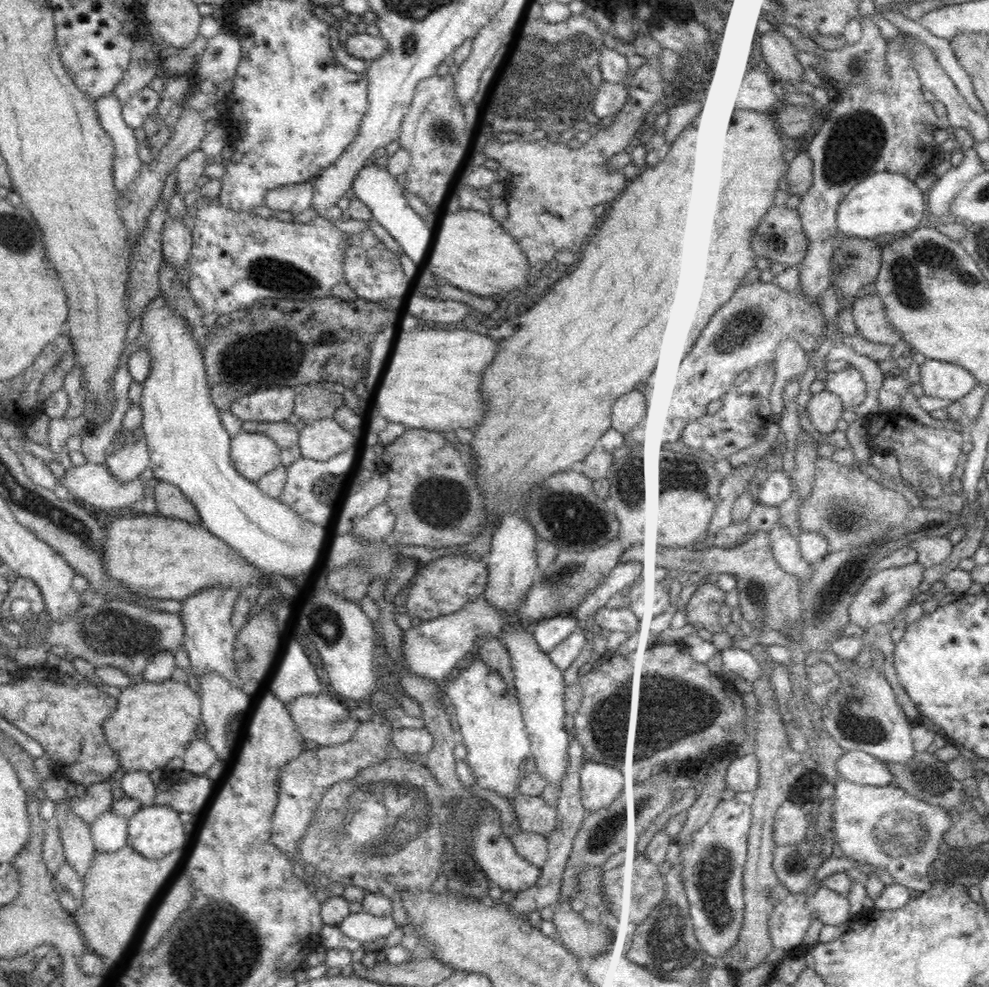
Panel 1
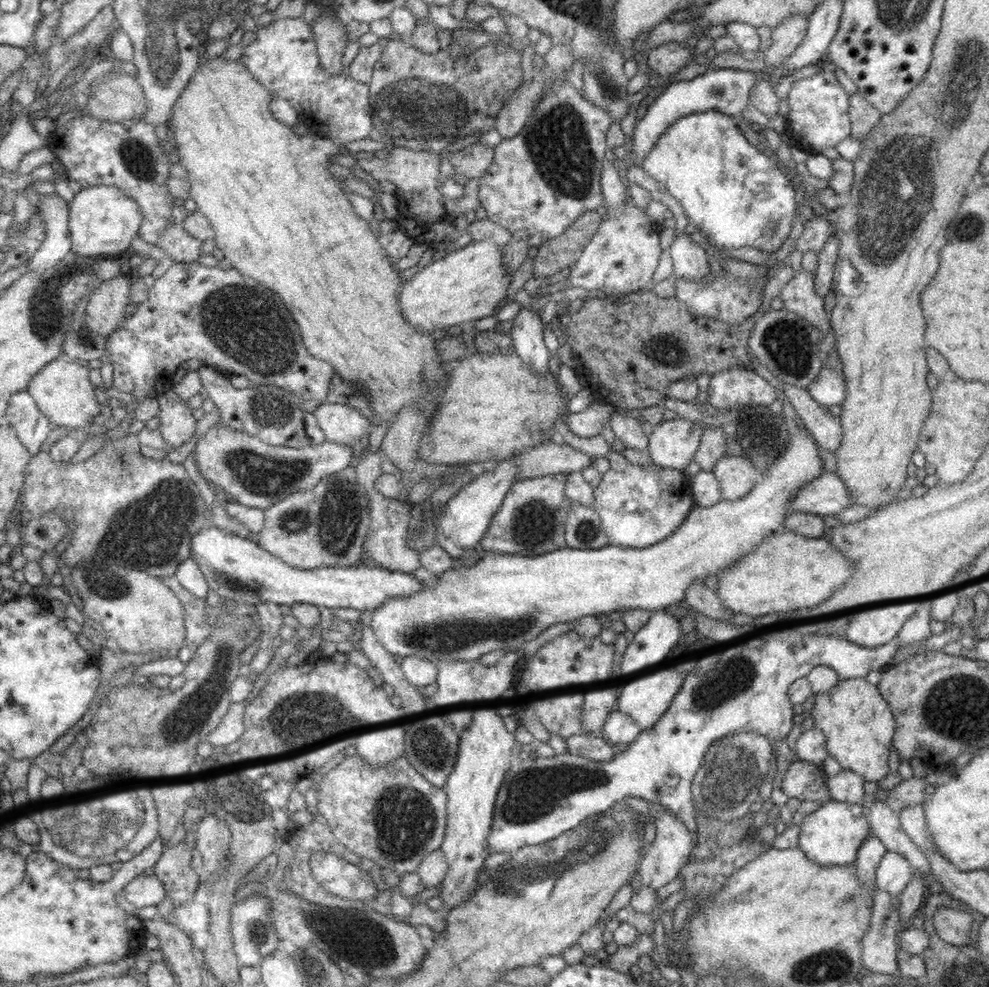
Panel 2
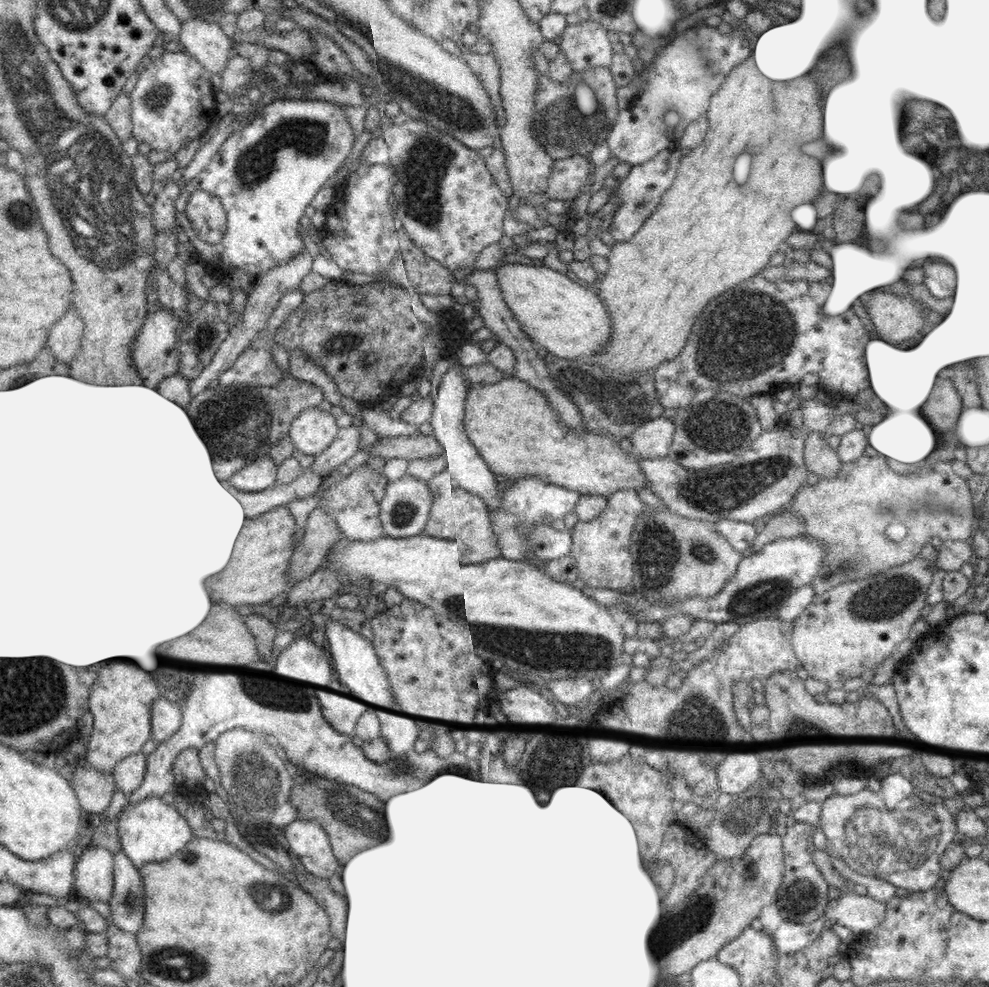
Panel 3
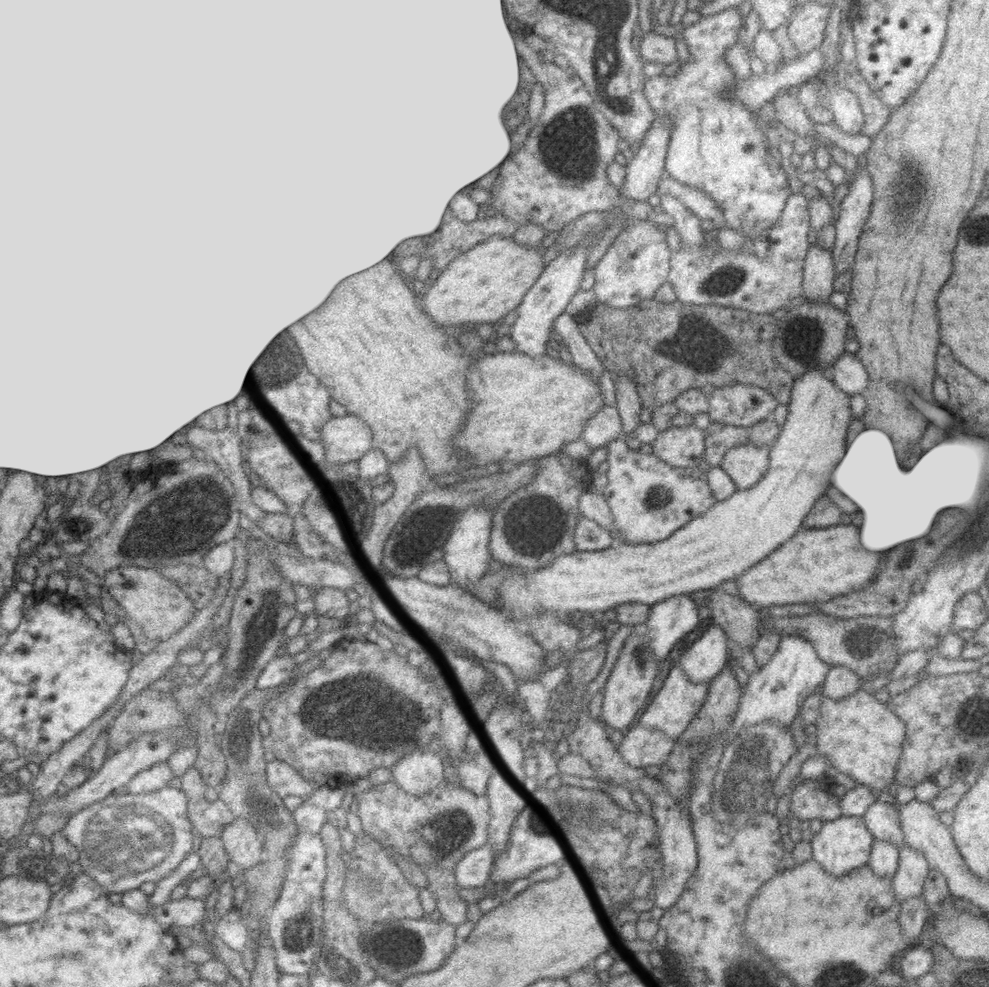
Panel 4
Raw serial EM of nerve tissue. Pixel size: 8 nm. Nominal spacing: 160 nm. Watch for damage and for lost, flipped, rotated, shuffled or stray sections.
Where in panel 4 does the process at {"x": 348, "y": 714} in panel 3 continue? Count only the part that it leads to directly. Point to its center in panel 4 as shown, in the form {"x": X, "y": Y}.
{"x": 676, "y": 704}

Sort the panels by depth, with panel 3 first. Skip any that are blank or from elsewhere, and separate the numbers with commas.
3, 2, 4, 1

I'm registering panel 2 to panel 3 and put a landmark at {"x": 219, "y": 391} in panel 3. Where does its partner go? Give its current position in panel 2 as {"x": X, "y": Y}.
{"x": 769, "y": 400}

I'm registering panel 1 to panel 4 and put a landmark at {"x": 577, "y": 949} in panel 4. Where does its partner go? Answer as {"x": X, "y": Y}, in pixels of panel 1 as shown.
{"x": 437, "y": 949}

